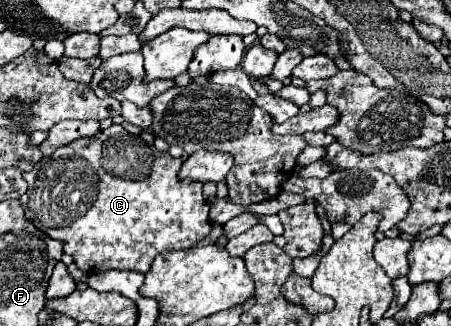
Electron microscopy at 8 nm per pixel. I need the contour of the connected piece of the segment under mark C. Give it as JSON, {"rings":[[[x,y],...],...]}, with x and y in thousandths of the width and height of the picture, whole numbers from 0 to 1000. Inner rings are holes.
{"rings":[[[244,383],[239,396],[226,396],[217,414],[200,420],[200,426],[173,426],[137,457],[124,457],[115,475],[98,482],[93,500],[80,500],[71,525],[62,525],[53,537],[58,561],[62,561],[62,592],[44,604],[49,641],[58,647],[58,672],[71,678],[93,715],[102,715],[115,733],[133,733],[146,745],[146,776],[164,788],[164,807],[200,837],[217,837],[217,831],[239,831],[239,825],[293,825],[293,831],[310,831],[324,837],[337,813],[337,801],[364,776],[364,770],[386,770],[386,764],[417,764],[430,745],[448,739],[452,727],[466,721],[470,709],[470,684],[461,672],[461,641],[466,629],[457,623],[457,610],[448,604],[448,561],[430,555],[430,549],[395,549],[395,525],[399,525],[404,488],[381,482],[377,469],[359,469],[337,445],[324,445],[310,420],[288,414],[284,402],[275,402],[271,383]]]}

